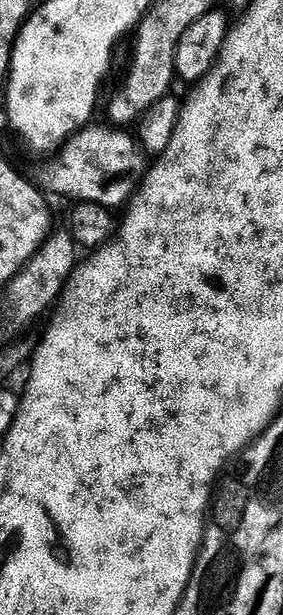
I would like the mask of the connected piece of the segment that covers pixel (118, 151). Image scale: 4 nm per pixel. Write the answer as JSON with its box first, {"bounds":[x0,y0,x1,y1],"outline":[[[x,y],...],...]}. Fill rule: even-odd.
{"bounds":[38,123,146,211],"outline":[[[108,123],[96,124],[87,124],[59,146],[52,158],[57,157],[41,171],[38,185],[49,194],[72,197],[73,202],[98,203],[116,211],[127,206],[132,194],[140,188],[146,172],[146,157],[133,134],[131,137],[128,131]]]}

